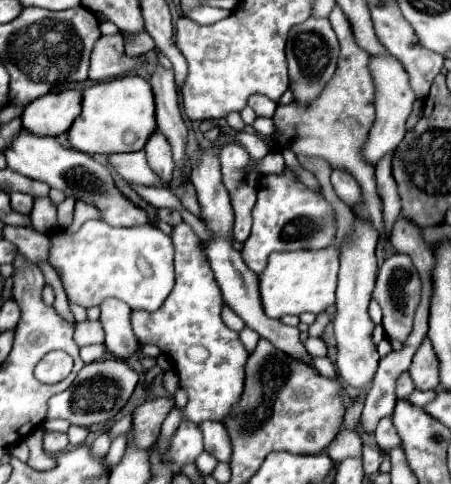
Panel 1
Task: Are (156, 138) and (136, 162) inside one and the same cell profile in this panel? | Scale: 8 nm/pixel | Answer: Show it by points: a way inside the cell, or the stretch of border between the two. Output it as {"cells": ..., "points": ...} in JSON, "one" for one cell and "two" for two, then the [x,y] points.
{"cells":"two","points":[[144,149],[148,164],[151,166],[151,169],[155,171],[157,177],[160,178],[160,180],[163,182],[164,186]]}

